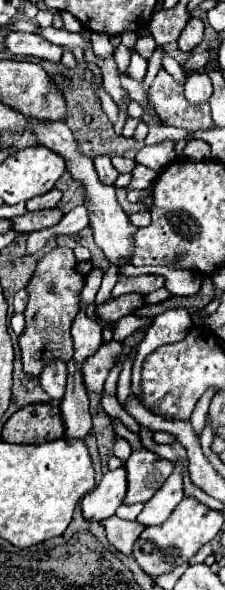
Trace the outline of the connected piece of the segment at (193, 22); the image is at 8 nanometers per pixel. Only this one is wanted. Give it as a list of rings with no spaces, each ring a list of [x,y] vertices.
[[[192,16],[188,20],[188,24],[186,24],[186,28],[182,30],[180,38],[178,38],[178,48],[190,52],[194,46],[198,46],[198,42],[202,40],[202,36],[204,36],[204,22],[200,18]]]

